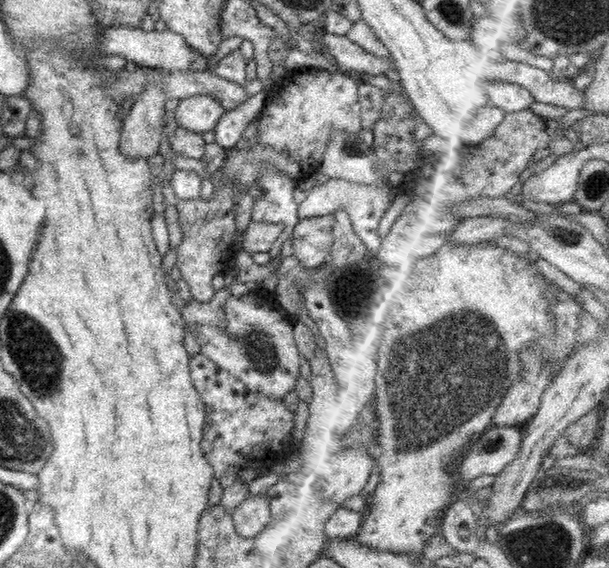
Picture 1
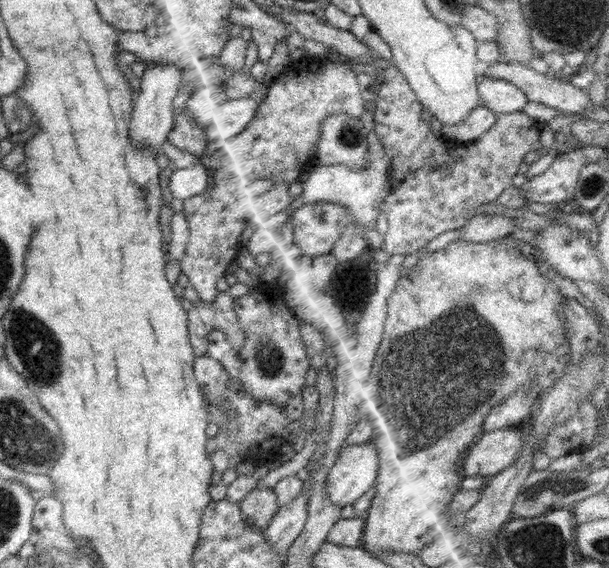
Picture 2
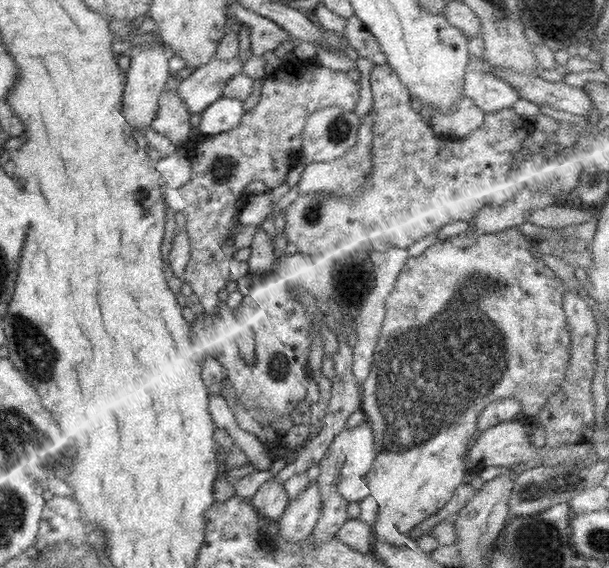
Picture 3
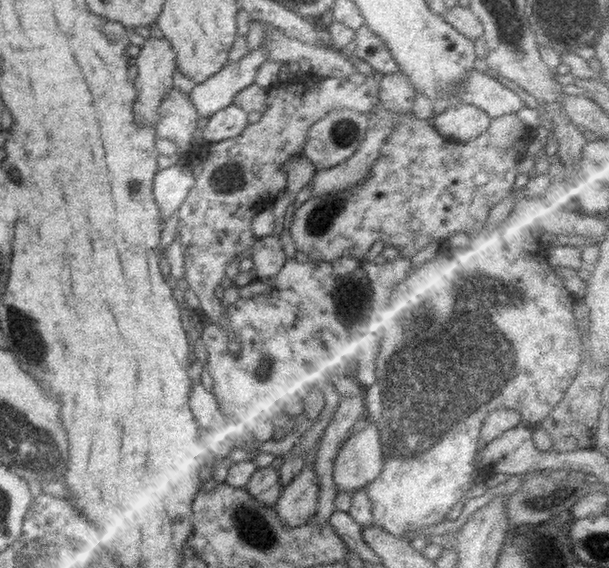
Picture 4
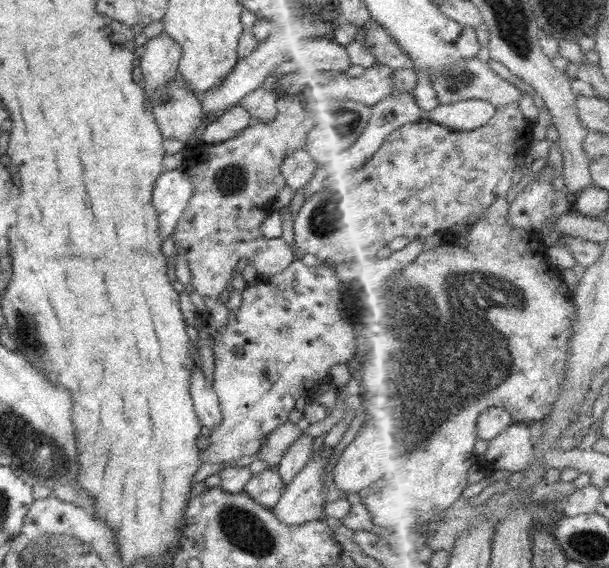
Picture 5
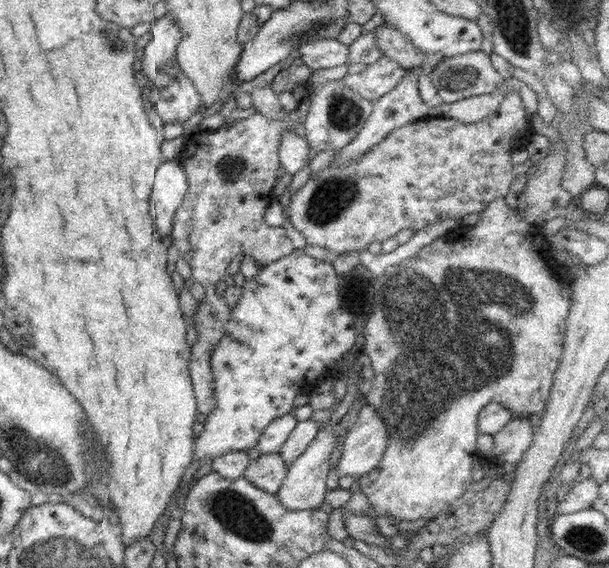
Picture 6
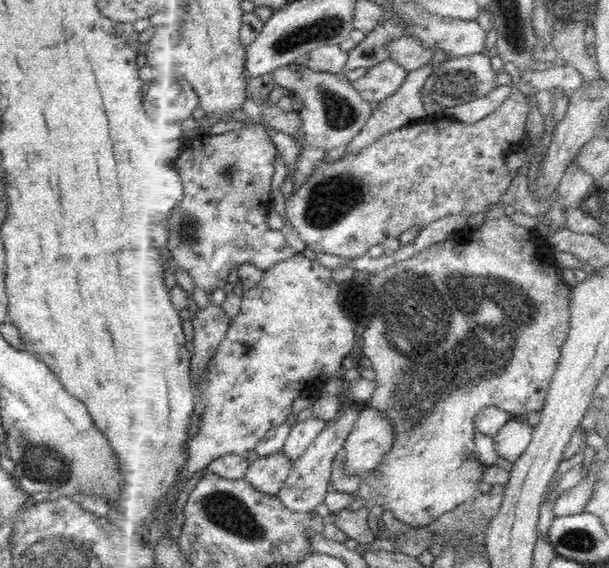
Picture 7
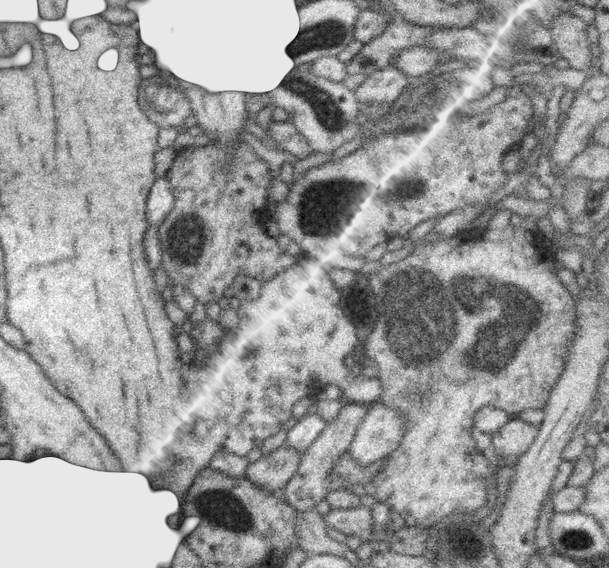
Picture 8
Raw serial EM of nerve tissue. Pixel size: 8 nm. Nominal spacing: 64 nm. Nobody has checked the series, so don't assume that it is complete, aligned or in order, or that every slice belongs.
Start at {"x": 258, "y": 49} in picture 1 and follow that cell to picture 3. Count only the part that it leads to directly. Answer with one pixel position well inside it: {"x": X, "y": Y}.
{"x": 265, "y": 35}

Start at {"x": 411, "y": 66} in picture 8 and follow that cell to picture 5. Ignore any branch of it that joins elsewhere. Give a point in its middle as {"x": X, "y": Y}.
{"x": 388, "y": 51}

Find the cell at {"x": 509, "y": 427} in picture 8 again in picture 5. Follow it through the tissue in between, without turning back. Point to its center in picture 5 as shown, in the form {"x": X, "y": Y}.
{"x": 513, "y": 450}

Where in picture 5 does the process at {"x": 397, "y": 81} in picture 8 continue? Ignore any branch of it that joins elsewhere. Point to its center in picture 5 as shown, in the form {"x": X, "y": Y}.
{"x": 235, "y": 182}

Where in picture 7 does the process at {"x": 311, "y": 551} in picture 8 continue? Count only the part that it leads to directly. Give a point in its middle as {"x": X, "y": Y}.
{"x": 320, "y": 545}

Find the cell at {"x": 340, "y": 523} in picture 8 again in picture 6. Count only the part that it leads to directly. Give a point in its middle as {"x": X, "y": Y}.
{"x": 360, "y": 526}

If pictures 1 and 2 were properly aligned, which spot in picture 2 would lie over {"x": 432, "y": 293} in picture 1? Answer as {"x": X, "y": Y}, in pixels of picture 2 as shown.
{"x": 428, "y": 294}

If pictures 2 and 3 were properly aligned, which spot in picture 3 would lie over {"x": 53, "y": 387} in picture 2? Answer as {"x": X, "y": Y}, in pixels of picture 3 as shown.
{"x": 53, "y": 393}

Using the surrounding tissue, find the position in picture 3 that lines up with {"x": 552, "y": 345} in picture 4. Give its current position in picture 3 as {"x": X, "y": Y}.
{"x": 547, "y": 338}

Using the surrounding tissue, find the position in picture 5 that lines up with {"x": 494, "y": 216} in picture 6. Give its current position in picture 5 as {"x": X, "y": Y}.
{"x": 492, "y": 220}

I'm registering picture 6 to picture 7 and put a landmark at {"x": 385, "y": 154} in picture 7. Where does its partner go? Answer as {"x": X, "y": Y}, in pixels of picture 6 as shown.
{"x": 386, "y": 150}

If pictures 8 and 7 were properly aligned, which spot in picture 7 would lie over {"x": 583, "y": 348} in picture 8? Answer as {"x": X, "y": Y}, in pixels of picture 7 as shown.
{"x": 580, "y": 348}

